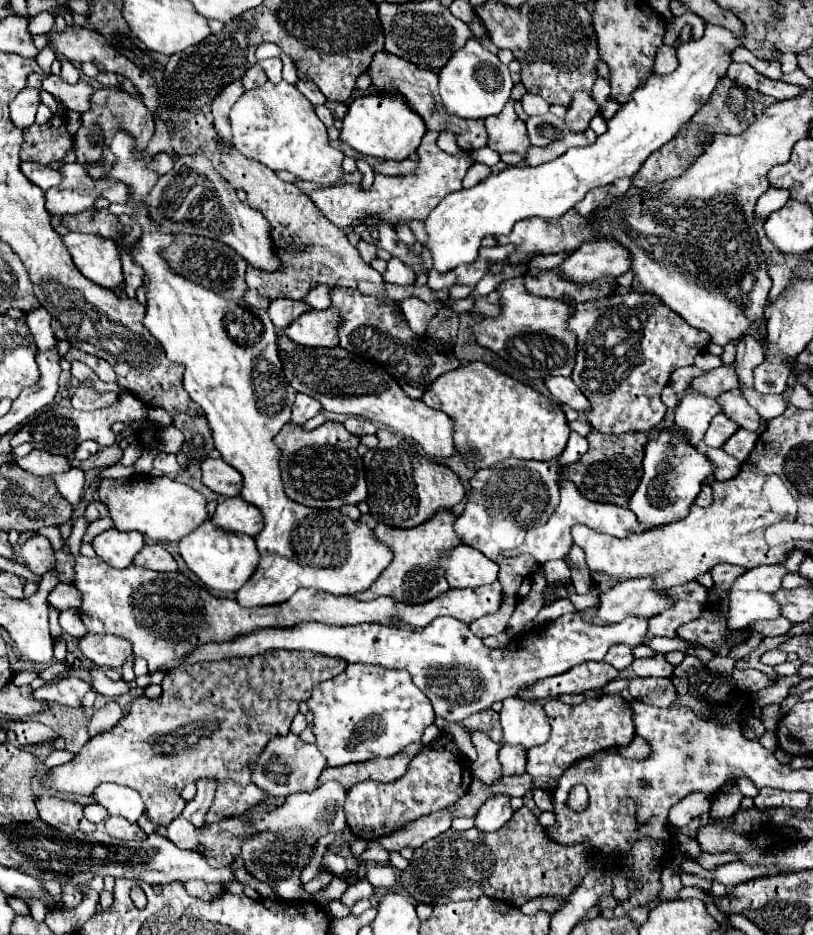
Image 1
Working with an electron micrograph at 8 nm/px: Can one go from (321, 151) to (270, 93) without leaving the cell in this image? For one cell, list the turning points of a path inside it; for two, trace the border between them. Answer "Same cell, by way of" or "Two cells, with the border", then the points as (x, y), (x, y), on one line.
Same cell, by way of (316, 154)

